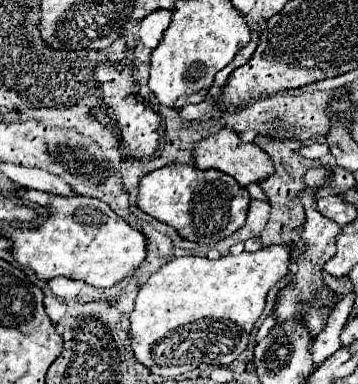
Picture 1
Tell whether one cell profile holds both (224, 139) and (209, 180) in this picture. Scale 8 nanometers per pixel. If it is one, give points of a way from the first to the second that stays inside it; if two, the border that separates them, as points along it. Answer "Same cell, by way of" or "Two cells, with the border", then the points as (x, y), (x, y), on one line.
Two cells, with the border (192, 164), (198, 169), (217, 169), (222, 171), (222, 173), (234, 177), (240, 187), (246, 188)

